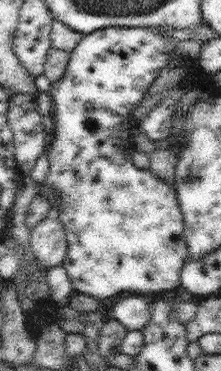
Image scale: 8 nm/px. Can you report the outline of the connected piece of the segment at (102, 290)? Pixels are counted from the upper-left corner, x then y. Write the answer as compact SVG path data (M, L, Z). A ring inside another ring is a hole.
M110 26L97 29L89 34L83 34L78 45L69 52L69 62L62 77L51 84L50 95L53 100L53 112L55 121L55 134L52 140L52 147L47 152L50 162L50 169L42 184L47 183L49 187L55 189L55 195L59 197L59 208L56 211L58 219L65 228L67 239L67 256L63 261L68 277L73 285L74 293L83 293L98 299L106 299L123 291L135 291L141 294L155 291L164 291L180 286L180 276L185 260L188 259L188 248L183 236L184 222L183 215L177 200L174 181L164 181L153 171L140 169L134 165L131 153L132 146L128 142L130 139L130 112L142 101L147 89L158 77L160 69L168 66L168 60L174 53L176 46L171 35L157 33L154 27L118 27Z

